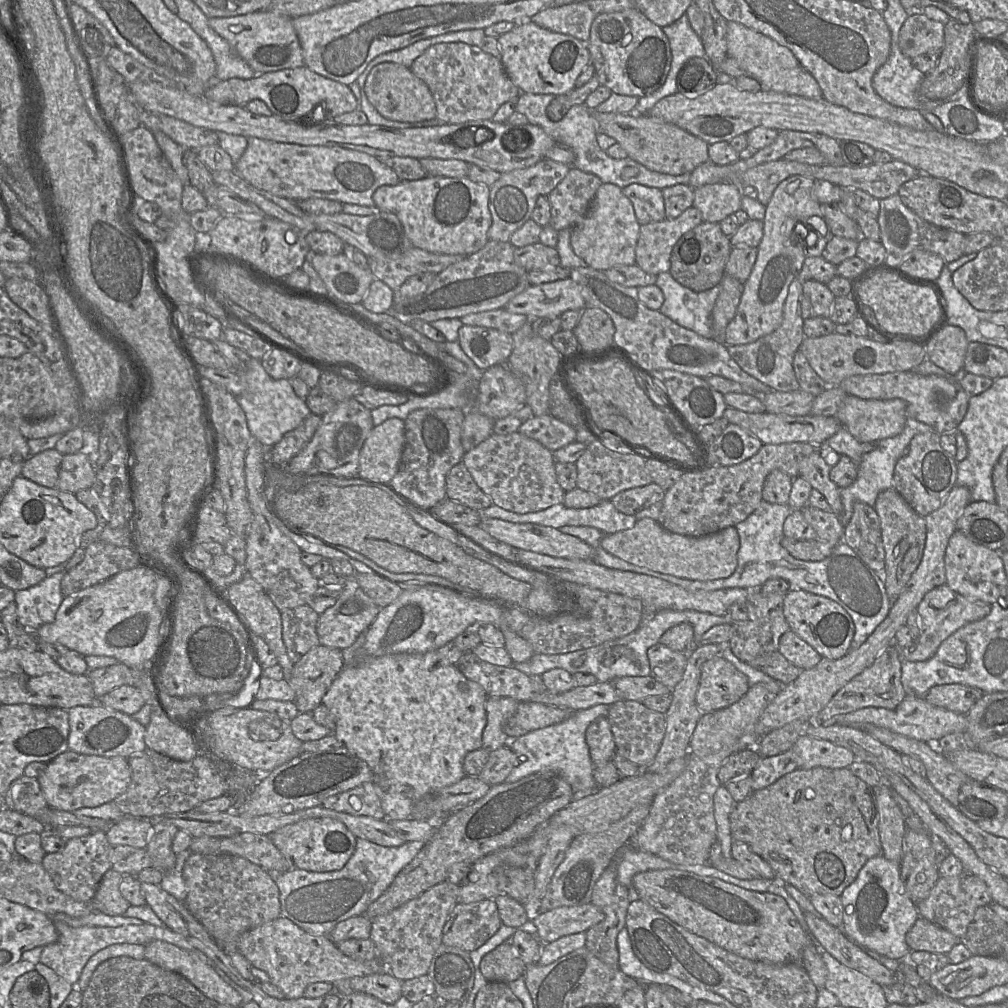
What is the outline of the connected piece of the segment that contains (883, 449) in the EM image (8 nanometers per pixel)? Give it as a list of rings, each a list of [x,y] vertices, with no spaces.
[[[908,417],[904,430],[901,434],[876,442],[877,447],[863,455],[861,461],[857,464],[858,474],[856,480],[850,486],[840,488],[843,512],[839,518],[843,526],[845,526],[852,515],[853,503],[855,501],[861,501],[871,507],[874,507],[878,494],[883,490],[893,488],[895,465],[897,461],[906,453],[911,439],[917,434],[930,431],[934,431],[931,426]]]

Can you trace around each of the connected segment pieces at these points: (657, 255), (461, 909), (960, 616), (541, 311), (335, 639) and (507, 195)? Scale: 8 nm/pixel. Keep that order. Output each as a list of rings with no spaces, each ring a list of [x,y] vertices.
[[[691,206],[675,219],[640,225],[635,249],[635,264],[643,271],[658,275],[669,272],[671,253],[682,235],[703,221],[700,211]]]
[[[493,899],[457,904],[443,927],[442,944],[471,952],[485,944],[501,925]]]
[[[945,584],[930,590],[925,594],[916,608],[920,622],[919,636],[916,639],[912,639],[907,646],[900,649],[901,659],[909,662],[930,659],[946,638],[964,625],[986,617],[990,609],[990,604],[966,598],[954,592]]]
[[[570,277],[554,282],[529,285],[503,308],[530,318],[559,317],[567,310],[586,307],[580,285]]]
[[[349,580],[335,604],[319,615],[316,629],[319,643],[340,650],[350,647],[361,633],[366,632],[379,610],[373,600],[353,580]]]
[[[543,158],[528,168],[502,173],[500,178],[489,187],[492,224],[488,230],[488,240],[509,242],[511,235],[531,218],[537,198],[547,196],[564,179],[570,167],[570,165]]]

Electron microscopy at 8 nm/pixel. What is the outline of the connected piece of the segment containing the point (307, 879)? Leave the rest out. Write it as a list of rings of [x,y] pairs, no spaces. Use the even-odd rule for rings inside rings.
[[[357,838],[353,855],[340,870],[312,872],[291,869],[283,873],[272,873],[280,893],[281,916],[290,919],[308,933],[328,935],[339,922],[364,915],[370,904],[388,889],[425,843],[411,841],[399,847],[385,847]]]

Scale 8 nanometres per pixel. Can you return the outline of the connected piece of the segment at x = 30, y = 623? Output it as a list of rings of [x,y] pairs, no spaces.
[[[78,548],[68,561],[45,569],[46,578],[42,582],[26,590],[14,591],[18,620],[26,632],[36,632],[42,625],[54,622],[64,599],[61,580],[84,556],[85,550]]]

